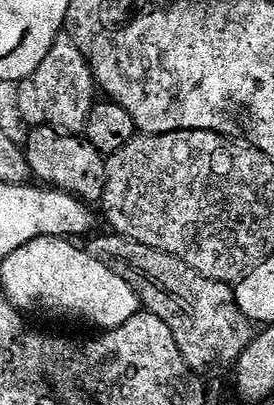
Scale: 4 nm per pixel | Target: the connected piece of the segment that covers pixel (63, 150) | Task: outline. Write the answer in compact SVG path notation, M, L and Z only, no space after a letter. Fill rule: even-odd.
M33 127L27 133L28 169L35 178L37 175L41 179L37 179L41 184L58 191L66 191L88 205L99 204L103 200L105 156L94 150L83 138L58 131L54 127Z

